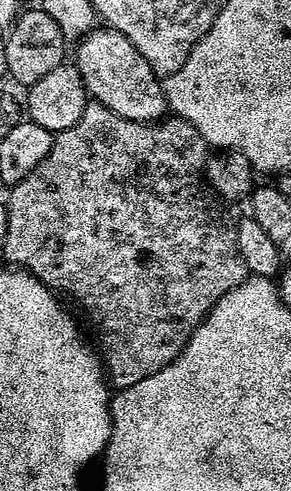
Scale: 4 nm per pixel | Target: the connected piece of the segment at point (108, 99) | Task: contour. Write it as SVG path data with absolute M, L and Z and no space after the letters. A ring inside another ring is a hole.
M97 27L92 32L85 33L83 37L79 38L77 45L80 46L76 49L74 64L76 70L82 75L89 98L110 107L110 111L122 115L122 119L155 123L165 116L168 101L164 97L161 78L152 72L152 68L148 66L146 59L142 59L142 55L134 47L134 43L130 43L130 39L126 39L126 35L122 35L117 29L111 27Z

